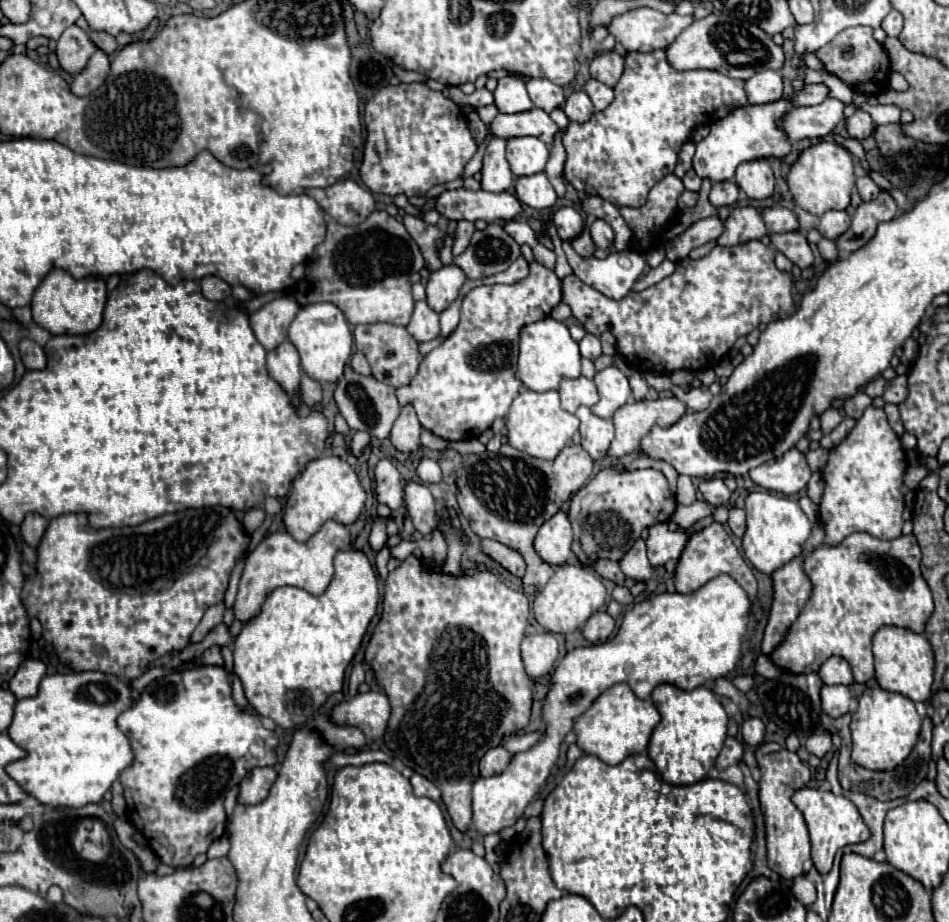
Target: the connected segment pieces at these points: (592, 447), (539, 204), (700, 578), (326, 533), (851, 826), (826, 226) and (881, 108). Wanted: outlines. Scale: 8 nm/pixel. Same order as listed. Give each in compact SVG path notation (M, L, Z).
M579 406L575 416L579 418L579 432L581 432L581 446L589 452L593 460L599 460L607 454L607 448L613 440L613 422L595 416L587 406Z
M545 172L533 174L533 176L519 176L515 180L515 192L517 198L531 206L531 208L551 208L557 202L557 194L545 176Z
M713 522L711 526L689 536L689 540L681 552L677 570L675 570L675 588L681 594L691 594L697 588L701 588L705 582L709 582L711 578L725 574L725 572L729 572L747 590L751 600L757 598L757 580L755 580L751 568L747 566L747 562L743 560L743 556L735 548L735 544L733 544L731 536L725 532L725 528L719 522Z
M327 520L321 530L307 542L295 542L287 532L275 532L265 536L245 560L237 600L233 606L235 618L241 622L251 620L259 612L267 594L279 586L295 586L307 590L313 596L321 596L333 580L333 556L343 546L351 546L351 532L347 526L335 520Z
M801 788L791 796L791 800L805 816L809 836L811 836L811 858L813 858L815 868L821 874L827 874L831 870L833 856L839 848L843 848L847 844L865 842L869 838L869 828L865 826L861 814L853 806L853 802L849 802L843 796L835 796L833 792L825 792L825 790L817 790L817 788Z
M829 210L829 212L825 212L821 216L817 230L825 238L835 240L837 236L841 236L849 228L849 224L851 224L851 218L849 218L849 214L845 210Z
M868 102L861 104L858 109L868 112L875 124L893 124L901 118L901 108L895 104L871 105Z

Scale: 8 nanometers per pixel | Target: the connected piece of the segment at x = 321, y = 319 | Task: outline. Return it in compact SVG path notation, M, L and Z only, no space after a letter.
M329 302L303 306L289 326L289 342L301 356L303 372L317 382L337 382L353 350L353 336L341 310Z

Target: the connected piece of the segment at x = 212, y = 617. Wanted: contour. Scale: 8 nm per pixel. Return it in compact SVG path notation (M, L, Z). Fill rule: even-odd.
M219 602L219 604L215 604L215 606L211 606L211 608L205 612L203 620L199 622L199 626L195 628L195 632L189 636L189 642L191 642L191 644L201 642L201 640L205 638L205 634L223 620L223 612L225 612L225 602Z

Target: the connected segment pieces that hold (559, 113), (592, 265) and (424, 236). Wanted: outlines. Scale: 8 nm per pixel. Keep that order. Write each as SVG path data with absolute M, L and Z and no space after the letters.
M555 108L549 116L551 116L551 120L557 124L557 128L559 128L559 136L563 136L563 134L565 134L565 130L567 130L567 124L569 124L569 120L567 120L565 112L563 112L561 108Z
M562 241L562 248L567 254L567 260L569 260L569 266L573 268L573 274L585 282L587 286L599 290L601 294L605 294L607 298L613 298L613 300L619 300L623 296L629 294L631 286L641 278L643 270L645 270L645 256L641 252L635 252L635 250L623 250L623 252L609 252L607 258L599 260L595 256L591 258L583 258L579 256L573 246L568 241Z
M411 214L403 216L403 224L409 230L411 238L417 242L417 246L423 252L423 258L427 262L429 270L437 270L441 268L441 260L437 256L437 248L435 248L435 240L437 238L445 238L445 232L441 232L437 226L429 226L425 224L421 218L415 218Z

